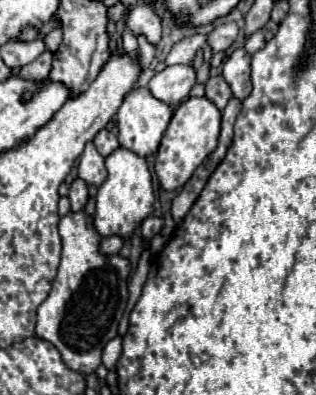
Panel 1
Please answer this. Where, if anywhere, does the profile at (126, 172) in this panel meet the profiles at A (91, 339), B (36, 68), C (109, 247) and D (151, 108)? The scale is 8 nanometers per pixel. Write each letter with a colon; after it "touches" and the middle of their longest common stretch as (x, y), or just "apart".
A: touches (95, 228)
B: apart
C: touches (118, 235)
D: touches (133, 150)

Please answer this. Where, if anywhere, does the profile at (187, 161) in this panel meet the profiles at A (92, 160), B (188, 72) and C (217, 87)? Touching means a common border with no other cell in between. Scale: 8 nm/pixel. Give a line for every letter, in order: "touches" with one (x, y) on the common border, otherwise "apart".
A: apart
B: touches (181, 102)
C: touches (213, 103)

